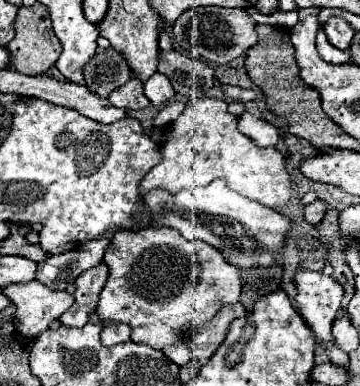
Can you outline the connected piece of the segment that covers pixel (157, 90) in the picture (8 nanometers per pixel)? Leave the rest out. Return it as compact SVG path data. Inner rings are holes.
M156 72L150 80L144 82L144 94L152 102L152 106L164 106L176 96L170 80L160 72Z

